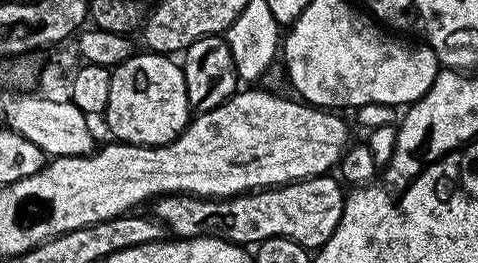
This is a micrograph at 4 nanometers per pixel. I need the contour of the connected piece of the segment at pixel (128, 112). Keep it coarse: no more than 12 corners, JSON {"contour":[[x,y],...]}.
{"contour":[[133,54],[112,71],[113,140],[159,147],[190,122],[184,68]]}

